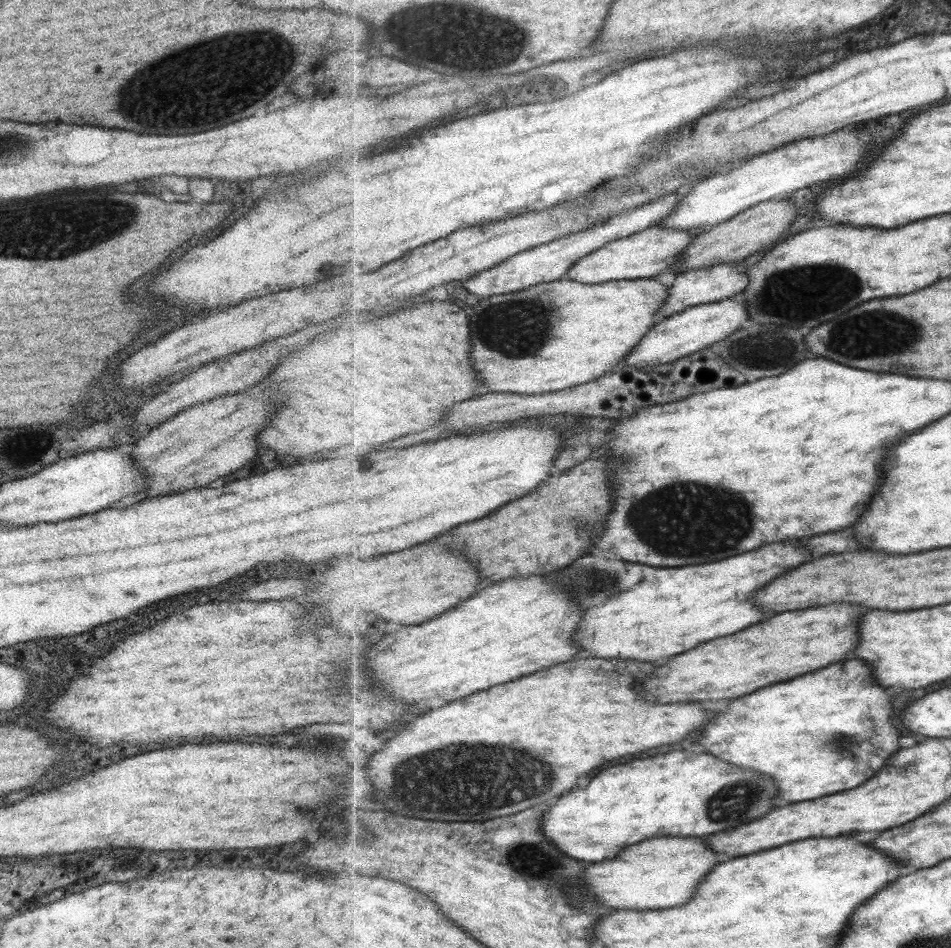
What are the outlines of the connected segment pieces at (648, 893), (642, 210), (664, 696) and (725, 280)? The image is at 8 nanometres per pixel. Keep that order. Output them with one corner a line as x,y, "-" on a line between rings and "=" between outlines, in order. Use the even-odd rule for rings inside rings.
655,838
647,840
645,844
629,846
621,856
617,856
607,862
593,864
585,880
589,884
595,898
605,907
627,910
657,910
675,908
687,904
695,892
697,886
712,872
717,862
717,854
705,844
705,838
=
677,192
665,195
649,204
617,213
617,215
613,215
605,221
599,221
597,225
583,231
569,234
547,244
531,248
526,252
521,252
509,258
509,260
505,260
505,263
501,263
501,265
477,273
477,275
463,282
463,286
470,294
477,294
477,296
485,298
485,296
519,292
519,290
527,290
527,288
537,284
562,280
566,278
567,272
571,270
573,264
579,263
581,258
589,256
599,248
603,248
605,244
627,238
627,236
661,224
679,206
683,194
684,192
=
831,604
779,614
753,628
701,644
701,648
677,656
667,666
659,668
657,676
649,678
649,684
645,684
645,696
649,696
649,700
659,700
661,704
741,698
765,686
827,668
835,662
847,660
855,652
861,642
861,618
863,612
853,604
=
719,264
702,269
693,269
685,273
676,274
676,278
669,288
669,298
665,306
661,306
657,318
664,320
667,317
680,314
685,309
700,304
716,303
725,298
731,298
749,286
747,272
741,272
737,264

